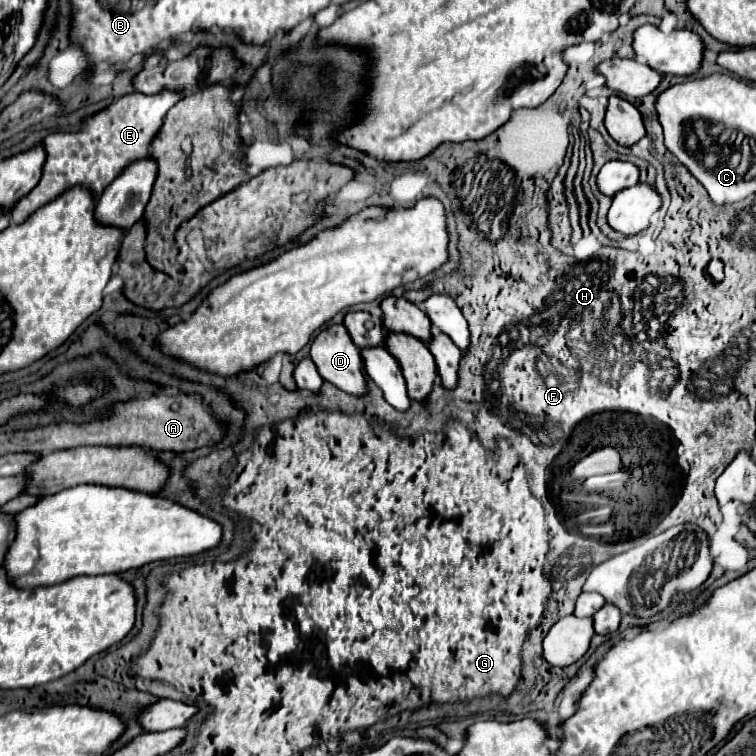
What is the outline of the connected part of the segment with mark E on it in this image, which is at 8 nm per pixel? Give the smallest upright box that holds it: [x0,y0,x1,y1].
[12,91,184,223]

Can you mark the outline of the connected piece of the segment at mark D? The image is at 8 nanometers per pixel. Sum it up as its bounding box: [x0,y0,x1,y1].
[310,325,370,395]

